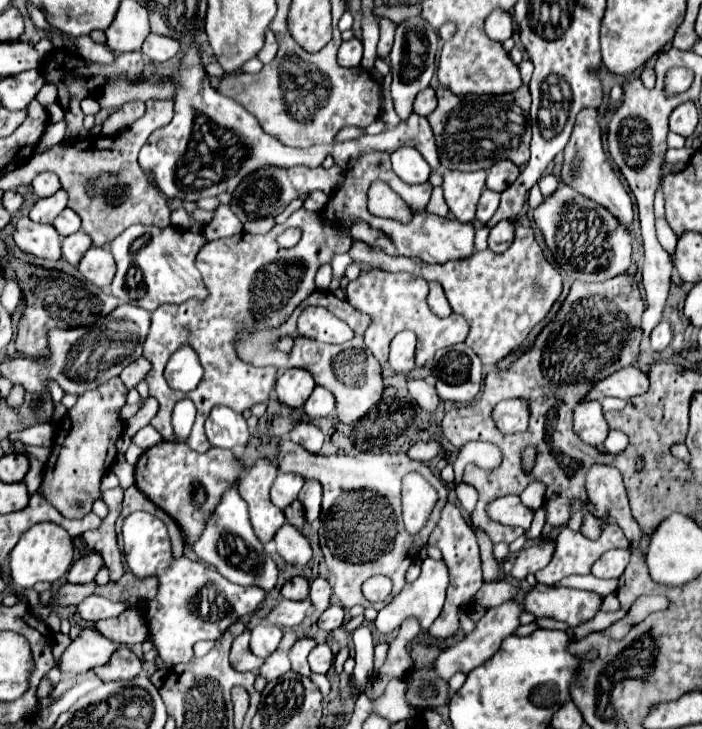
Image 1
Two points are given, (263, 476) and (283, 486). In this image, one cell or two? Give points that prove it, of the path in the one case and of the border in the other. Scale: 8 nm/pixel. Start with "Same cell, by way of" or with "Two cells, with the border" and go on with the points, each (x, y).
Two cells, with the border (279, 472), (272, 485), (270, 495), (272, 503), (281, 510), (284, 510)

